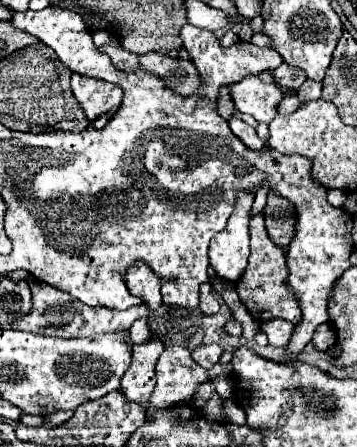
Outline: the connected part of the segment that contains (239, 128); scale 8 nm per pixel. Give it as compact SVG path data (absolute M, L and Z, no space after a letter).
M235 116L229 120L229 126L231 126L233 134L235 134L247 148L251 148L251 150L261 150L261 148L263 148L263 140L257 136L257 132L255 132L253 126L245 124L243 120L239 120L239 118L235 118Z

